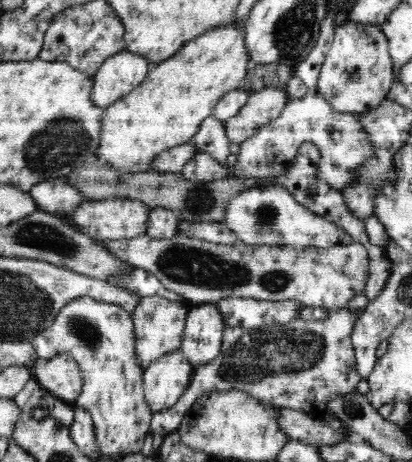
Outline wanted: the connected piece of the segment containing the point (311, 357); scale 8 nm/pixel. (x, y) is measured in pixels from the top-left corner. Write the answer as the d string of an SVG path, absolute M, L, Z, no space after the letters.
M347 310L329 311L327 317L319 320L302 320L298 317L284 324L271 324L255 328L251 337L251 345L247 345L247 330L242 327L226 326L219 355L205 365L194 366L194 372L188 388L179 401L168 410L158 411L152 417L151 433L165 437L176 432L184 418L185 412L193 405L201 394L217 391L241 390L258 401L265 402L276 408L291 408L305 412L311 419L318 422L337 423L341 420L328 411L328 403L335 398L344 398L345 394L357 393L357 383L362 377L357 371L351 334L355 321L363 311L353 313Z

